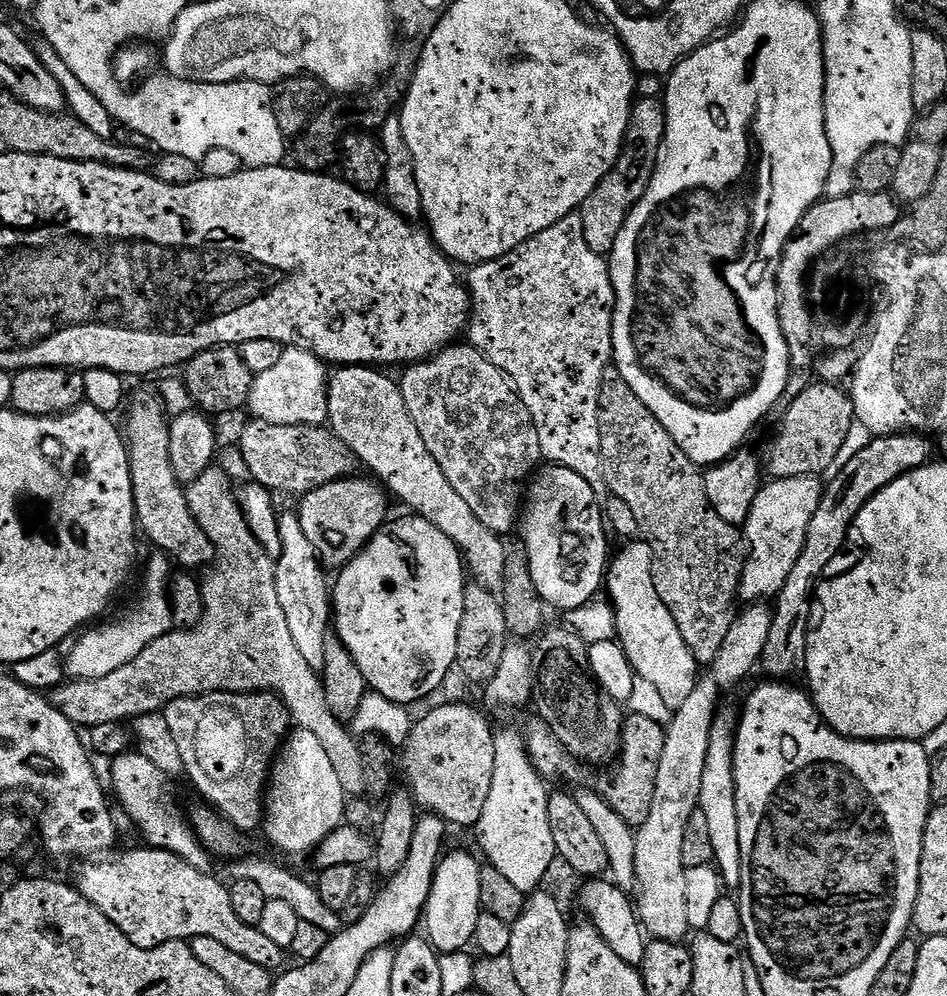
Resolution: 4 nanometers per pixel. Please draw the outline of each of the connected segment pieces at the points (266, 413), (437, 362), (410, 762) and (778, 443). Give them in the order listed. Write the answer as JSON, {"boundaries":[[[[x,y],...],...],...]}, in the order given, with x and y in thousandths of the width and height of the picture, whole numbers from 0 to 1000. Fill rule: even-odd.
{"boundaries":[[[[320,347],[301,348],[298,359],[285,371],[269,374],[262,397],[265,421],[294,428],[342,428],[346,424],[347,366]]],[[[490,343],[468,349],[453,361],[428,368],[426,373],[427,379],[421,379],[420,385],[429,412],[433,412],[433,420],[437,420],[437,428],[441,428],[446,444],[450,444],[450,452],[454,452],[458,464],[467,468],[467,476],[475,480],[475,488],[479,488],[492,508],[505,516],[509,528],[525,536],[540,535],[551,518],[555,483],[572,466],[568,432],[555,404],[551,404],[533,373],[526,371],[504,349]]],[[[465,707],[435,728],[431,746],[424,751],[424,779],[431,782],[430,794],[434,795],[440,812],[466,819],[474,828],[487,827],[497,832],[509,821],[509,812],[517,798],[517,785],[522,785],[522,757],[524,735],[503,711],[494,707]]],[[[859,384],[828,412],[828,423],[825,424],[824,431],[815,442],[815,451],[811,454],[810,477],[816,482],[844,478],[869,479],[869,474],[888,461],[887,453],[900,434],[900,426],[902,430],[905,425],[899,397],[884,387]]]]}

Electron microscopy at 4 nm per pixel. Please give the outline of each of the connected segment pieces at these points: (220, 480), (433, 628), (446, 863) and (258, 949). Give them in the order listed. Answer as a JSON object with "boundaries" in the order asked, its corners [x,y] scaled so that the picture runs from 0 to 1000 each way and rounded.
{"boundaries":[[[[225,468],[209,480],[205,480],[205,484],[197,487],[196,493],[201,516],[226,551],[226,561],[219,571],[220,579],[214,579],[211,588],[215,615],[209,629],[175,636],[158,646],[146,661],[110,681],[73,682],[54,693],[55,707],[65,717],[70,717],[76,727],[90,727],[90,732],[96,733],[108,725],[140,725],[150,718],[172,716],[180,705],[197,699],[216,699],[220,695],[285,695],[295,699],[313,731],[327,733],[327,737],[333,737],[336,741],[336,746],[344,753],[348,766],[353,768],[364,800],[384,799],[386,773],[382,770],[382,753],[377,740],[369,734],[364,724],[353,721],[353,713],[348,713],[347,707],[344,706],[344,693],[337,674],[329,671],[323,661],[319,661],[310,641],[306,638],[306,629],[302,624],[302,616],[298,613],[298,604],[294,604],[291,567],[288,559],[283,558],[272,540],[268,540],[258,519],[258,513],[253,511],[253,503],[247,493],[247,486],[245,490],[244,480],[231,468]]],[[[427,516],[423,522],[411,521],[401,533],[396,534],[390,542],[389,547],[375,558],[364,570],[358,571],[356,582],[353,582],[353,589],[348,594],[351,612],[353,615],[353,635],[361,641],[365,653],[378,665],[378,673],[382,673],[382,681],[386,681],[392,694],[403,697],[412,701],[412,705],[436,709],[442,703],[451,701],[455,695],[460,695],[469,687],[469,682],[473,679],[473,674],[478,674],[482,665],[482,654],[484,653],[484,629],[487,628],[489,614],[489,596],[492,587],[492,567],[487,559],[486,551],[463,528],[450,524],[445,518],[438,516]]],[[[477,855],[460,868],[460,877],[454,890],[454,902],[448,911],[446,932],[450,943],[461,957],[489,957],[501,942],[501,930],[509,915],[507,908],[506,876],[508,864],[494,855]]],[[[148,849],[136,855],[125,854],[113,861],[97,861],[86,866],[89,868],[80,876],[78,891],[100,912],[108,914],[141,950],[166,952],[181,944],[201,946],[212,940],[234,946],[234,950],[247,954],[247,958],[268,966],[268,970],[284,974],[301,971],[302,954],[281,942],[275,931],[260,930],[260,926],[247,918],[240,887],[227,884],[220,876],[205,873],[187,857],[175,853]]]]}

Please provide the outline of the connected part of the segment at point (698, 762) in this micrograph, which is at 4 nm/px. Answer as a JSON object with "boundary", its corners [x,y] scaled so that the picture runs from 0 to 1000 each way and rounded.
{"boundary":[[[800,604],[787,610],[790,611],[785,611],[771,629],[771,637],[767,637],[758,661],[742,672],[735,691],[724,700],[724,705],[709,716],[710,724],[704,724],[686,818],[671,834],[673,919],[687,943],[719,947],[730,935],[724,911],[725,872],[720,865],[720,840],[730,817],[738,812],[741,773],[746,773],[746,753],[750,753],[750,733],[762,707],[760,698],[772,687],[784,686],[793,677],[794,670],[797,672],[801,668],[815,628],[815,612],[810,607]]]}

